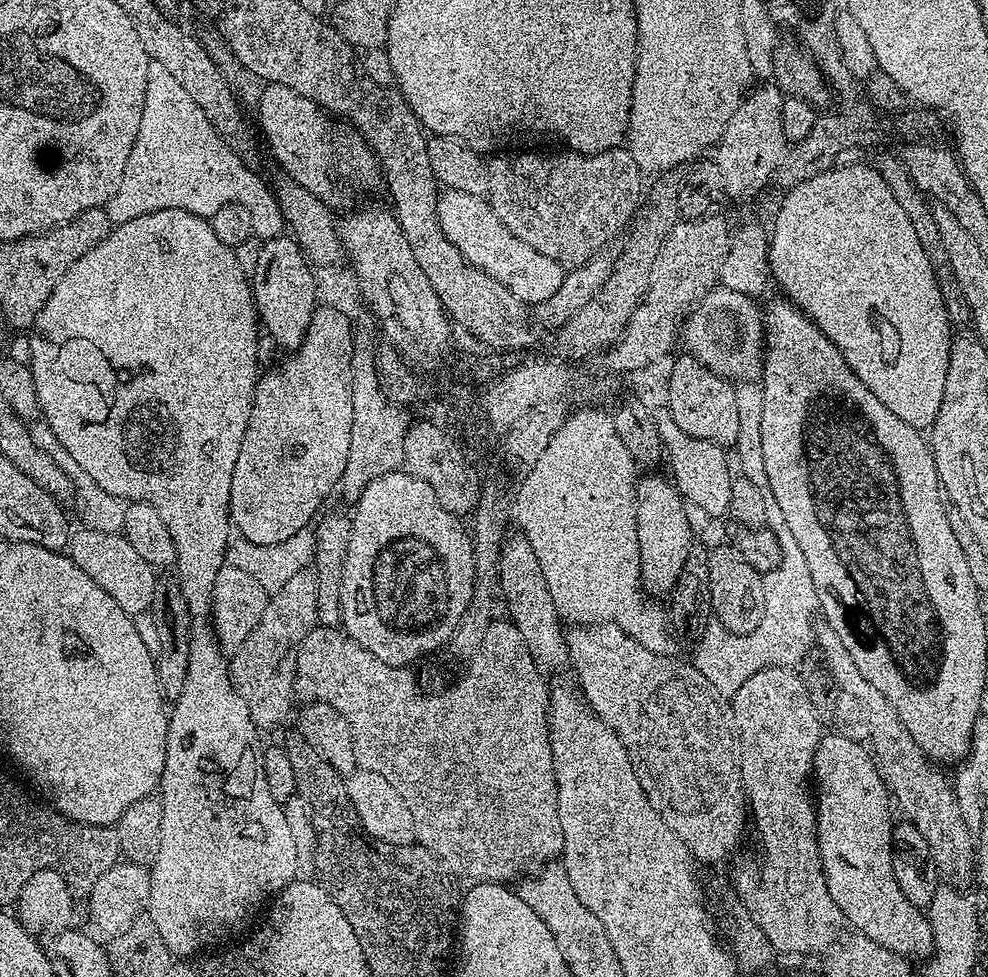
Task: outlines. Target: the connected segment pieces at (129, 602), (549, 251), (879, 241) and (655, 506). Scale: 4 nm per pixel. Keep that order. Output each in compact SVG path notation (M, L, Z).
M81 527L79 531L73 531L70 536L70 555L73 562L86 570L86 574L90 574L90 578L94 578L94 582L98 582L98 586L102 586L102 590L106 590L106 594L110 594L110 598L114 598L114 602L118 602L118 606L122 606L122 610L126 610L129 616L136 618L139 617L139 612L147 613L152 607L154 586L158 579L157 569L148 564L146 558L141 558L134 546L130 546L128 539L119 532L100 533L85 527Z
M624 146L602 150L598 154L559 151L493 155L488 160L486 199L494 214L498 214L502 226L506 226L506 230L510 230L514 238L522 238L522 242L526 242L526 246L534 246L538 254L546 254L546 258L554 258L554 262L570 269L585 264L605 247L604 243L616 231L619 233L631 221L642 200L642 173L638 162L634 162L634 158Z
M857 162L830 167L825 172L789 187L783 194L784 201L776 212L776 221L772 224L772 232L770 228L768 241L768 271L771 279L774 282L776 279L777 286L784 291L781 293L803 310L805 316L815 322L818 330L822 330L822 334L826 334L826 338L838 346L838 350L842 350L842 358L846 358L850 370L862 378L862 386L866 386L866 390L870 390L870 394L874 394L874 398L878 398L886 410L898 414L898 418L910 426L921 430L931 429L932 423L938 418L938 406L942 406L942 390L946 390L946 370L954 332L948 329L948 308L940 293L941 281L936 279L936 272L930 266L930 258L926 258L926 250L922 250L922 242L918 242L918 234L914 234L910 218L906 218L894 194L890 194L890 186L882 182L875 167L868 165L867 168L863 162Z
M667 475L664 476L644 476L641 480L639 477L634 484L634 531L638 534L640 583L645 593L653 597L660 596L663 592L664 595L671 593L674 582L678 582L678 573L682 571L682 565L686 563L686 554L692 549L694 543L686 501L673 481Z

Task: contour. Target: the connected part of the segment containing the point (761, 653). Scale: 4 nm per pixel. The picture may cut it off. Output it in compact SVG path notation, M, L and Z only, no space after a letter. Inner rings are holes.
M756 394L756 396L738 395L738 438L734 445L734 451L740 455L739 475L754 482L754 486L758 486L762 490L762 499L766 505L766 518L768 519L766 526L778 538L778 546L782 546L784 553L774 570L763 573L765 606L762 622L758 622L758 626L745 636L728 632L718 623L709 623L709 628L707 625L703 629L704 641L697 646L696 659L694 659L695 668L704 675L706 682L710 682L715 689L719 689L723 696L729 698L738 690L738 686L742 686L742 682L746 682L746 678L750 678L750 674L754 674L758 670L763 668L795 669L813 647L814 619L812 620L812 615L817 615L818 612L814 578L810 578L810 566L806 566L806 554L802 554L794 534L790 534L790 530L786 526L786 518L782 518L782 509L778 507L778 502L774 502L774 494L766 482L766 466L762 463L762 438L760 437L763 401L763 395L760 394Z

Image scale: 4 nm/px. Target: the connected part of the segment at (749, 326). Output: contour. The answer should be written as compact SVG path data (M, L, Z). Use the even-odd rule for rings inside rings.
M717 286L704 295L699 305L688 313L682 325L682 340L688 343L687 355L726 380L761 379L764 370L764 317L762 308L751 295Z

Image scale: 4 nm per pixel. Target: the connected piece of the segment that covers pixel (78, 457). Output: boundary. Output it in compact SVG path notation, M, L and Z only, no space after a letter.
M167 208L157 212L147 212L138 218L130 218L130 222L117 224L112 232L94 250L82 254L78 262L74 262L64 272L64 277L54 286L46 306L32 323L32 360L30 367L34 374L34 390L38 394L40 416L43 423L57 436L57 442L64 448L78 466L90 474L91 478L107 494L116 495L127 502L141 500L154 510L166 522L166 530L170 530L170 538L174 538L176 563L174 579L182 590L182 598L186 598L188 612L192 616L192 632L188 635L190 642L190 662L186 666L186 680L182 682L180 695L175 697L168 717L168 737L166 738L166 766L160 779L158 795L162 806L162 834L158 858L150 866L150 898L146 914L158 926L158 934L162 934L162 942L166 942L169 952L176 958L192 958L203 953L211 944L219 942L223 936L231 934L235 928L240 928L260 907L263 909L287 884L297 879L296 872L302 867L300 851L294 846L294 837L290 835L290 825L286 822L286 814L281 801L270 794L266 786L266 778L262 774L258 748L256 752L256 723L250 718L250 710L246 710L246 702L237 694L232 684L229 657L222 651L216 640L216 631L212 629L212 594L214 578L218 578L218 570L226 562L230 543L230 482L234 478L234 462L238 462L238 450L242 450L242 438L246 438L246 430L250 422L250 410L254 402L254 390L258 379L256 368L256 328L258 332L258 317L256 302L252 298L252 285L245 269L239 262L237 253L228 248L214 234L211 223L203 216L195 216L186 210Z

